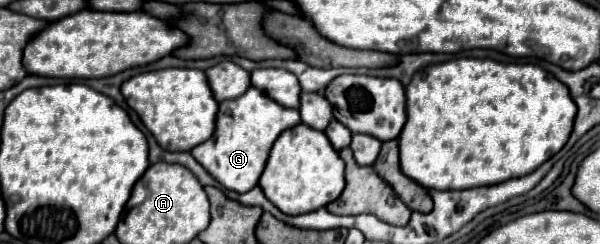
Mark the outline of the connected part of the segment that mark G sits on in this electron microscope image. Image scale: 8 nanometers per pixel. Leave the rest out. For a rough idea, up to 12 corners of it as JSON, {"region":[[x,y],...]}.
{"region":[[250,86],[220,102],[216,132],[190,154],[248,192],[274,140],[300,122]]}

